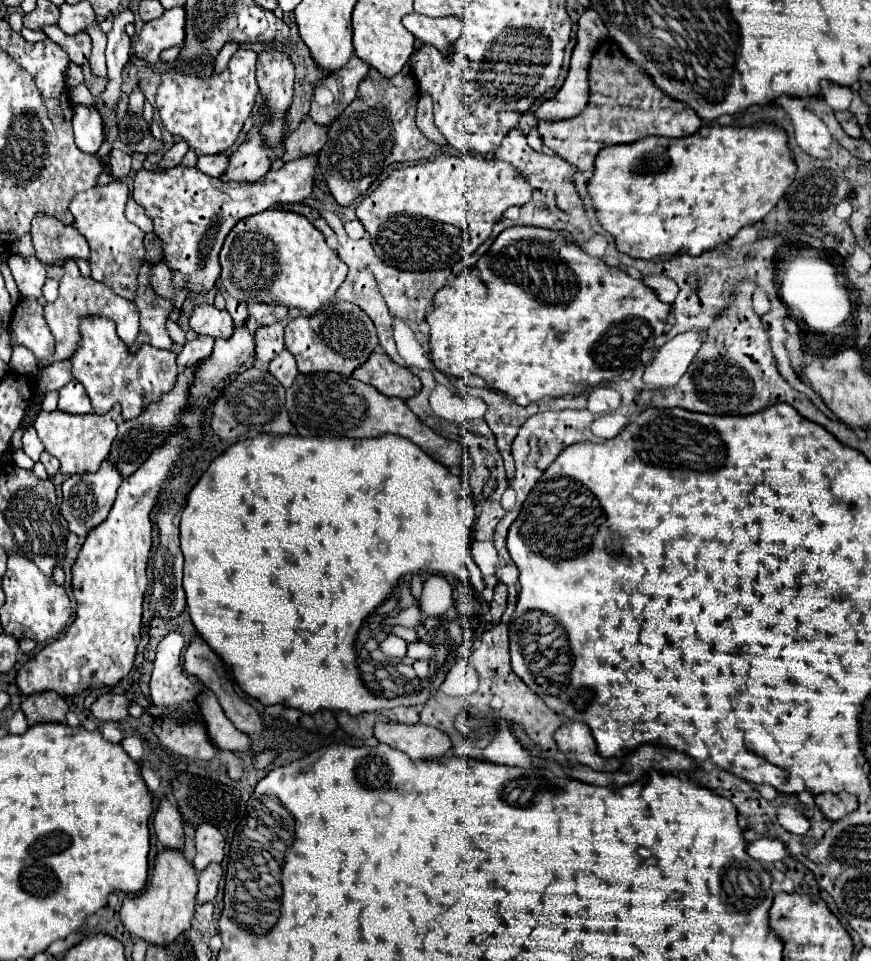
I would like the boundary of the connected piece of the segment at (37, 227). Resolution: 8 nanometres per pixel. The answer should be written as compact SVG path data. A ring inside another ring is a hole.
M48 214L34 216L32 240L36 258L42 260L42 264L54 264L56 260L68 258L86 260L90 254L86 238L74 226L66 226Z

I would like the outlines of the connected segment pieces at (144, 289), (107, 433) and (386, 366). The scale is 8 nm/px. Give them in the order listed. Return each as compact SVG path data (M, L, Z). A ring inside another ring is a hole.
M144 262L142 272L138 272L138 296L134 296L132 302L140 312L140 334L136 342L128 346L132 352L136 352L142 344L150 344L154 348L164 348L164 350L170 350L170 346L174 344L164 326L168 312L172 310L172 302L162 296L156 296L154 290L150 288L148 284L150 268L152 264Z
M114 406L106 414L66 414L62 410L54 412L40 412L34 428L38 432L38 438L46 446L46 452L56 456L60 460L60 472L80 474L80 472L96 472L102 464L102 460L108 456L112 440L116 438L116 426L120 422L120 408Z
M382 352L370 354L366 364L354 370L352 378L374 386L378 392L386 396L394 396L400 400L408 400L416 396L422 388L418 376L414 376L408 368L396 364L390 356Z

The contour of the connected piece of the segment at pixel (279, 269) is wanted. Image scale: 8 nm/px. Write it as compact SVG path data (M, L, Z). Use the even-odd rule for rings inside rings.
M264 210L238 220L220 252L220 282L226 292L242 302L268 302L286 308L318 312L338 290L348 266L326 246L320 230L304 216L284 210Z

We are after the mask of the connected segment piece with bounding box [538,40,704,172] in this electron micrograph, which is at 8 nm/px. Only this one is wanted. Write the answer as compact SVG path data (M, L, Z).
M610 40L596 50L588 70L588 82L590 102L578 116L562 122L538 120L538 136L544 146L552 148L580 172L594 168L594 158L604 146L630 144L646 136L684 138L694 134L704 124L692 108L658 90L652 78L646 76L640 66L630 62Z

